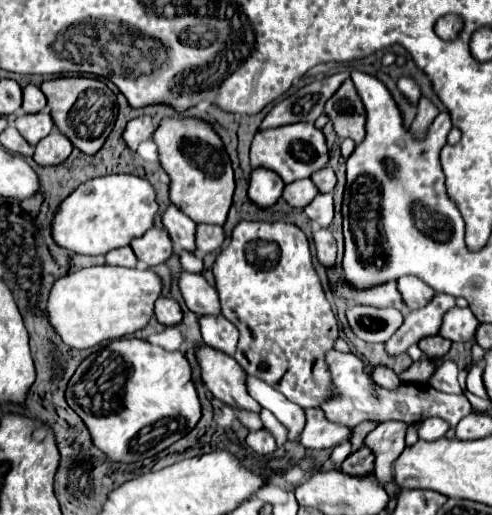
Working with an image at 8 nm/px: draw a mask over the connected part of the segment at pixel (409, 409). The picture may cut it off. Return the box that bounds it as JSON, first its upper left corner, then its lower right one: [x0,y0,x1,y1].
[319,350,472,428]

